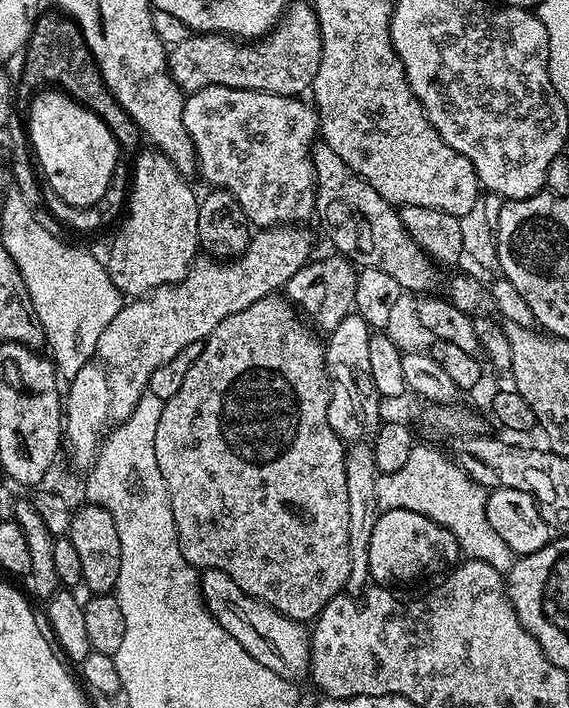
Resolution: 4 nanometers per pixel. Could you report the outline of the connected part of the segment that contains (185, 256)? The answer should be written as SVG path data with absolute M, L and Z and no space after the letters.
M152 146L146 148L135 153L136 161L130 167L126 215L115 229L112 253L106 257L106 267L114 286L128 298L147 296L155 288L178 283L190 270L201 247L198 192L188 185L189 181L166 154L157 152Z

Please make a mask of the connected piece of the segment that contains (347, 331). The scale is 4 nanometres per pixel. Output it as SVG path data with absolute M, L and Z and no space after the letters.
M350 314L334 326L334 330L327 333L324 345L324 368L328 371L328 382L330 391L328 393L328 424L334 430L334 434L339 436L344 442L360 442L371 437L382 423L380 417L381 396L376 393L374 377L370 374L370 338L372 332L370 327L357 314Z

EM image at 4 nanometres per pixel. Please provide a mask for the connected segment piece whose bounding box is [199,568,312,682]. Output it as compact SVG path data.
M206 568L199 573L199 577L200 593L210 614L220 623L222 630L226 630L226 634L230 634L230 638L236 639L238 646L242 646L242 650L246 650L246 654L250 654L250 658L262 662L262 666L266 666L266 670L274 670L274 674L293 682L300 682L300 679L308 676L312 642L309 629L301 621L286 618L266 602L255 600L236 585L234 578L230 578L230 574L222 574L222 570Z

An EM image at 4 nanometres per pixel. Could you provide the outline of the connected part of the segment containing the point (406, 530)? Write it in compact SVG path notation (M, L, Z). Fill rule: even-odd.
M390 509L381 511L377 515L374 534L370 534L368 574L377 585L396 586L399 585L399 580L416 580L419 576L426 575L427 572L436 572L444 563L448 563L448 566L455 565L460 555L460 547L456 544L454 534L438 522L412 510Z

